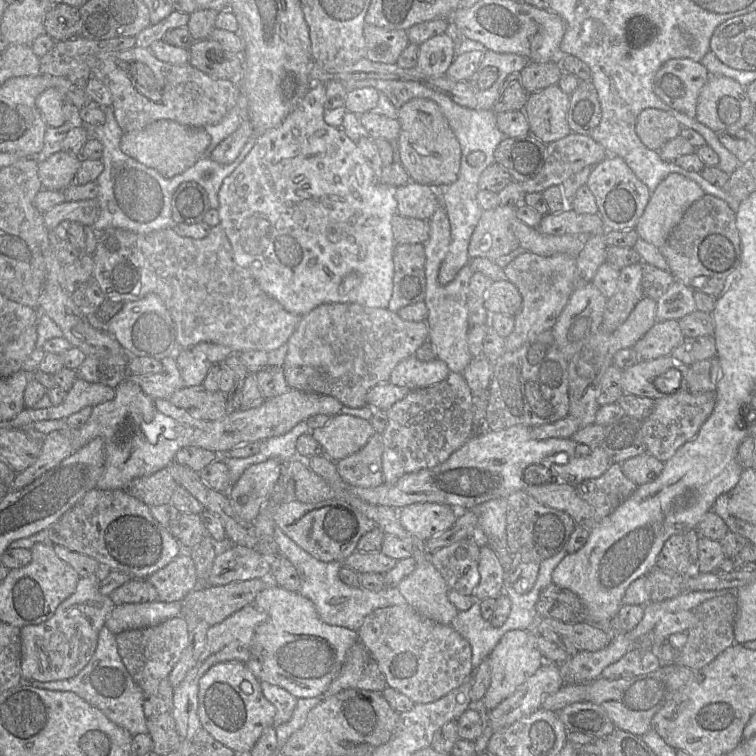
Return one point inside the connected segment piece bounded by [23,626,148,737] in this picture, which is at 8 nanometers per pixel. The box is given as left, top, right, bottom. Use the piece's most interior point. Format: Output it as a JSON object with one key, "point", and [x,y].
{"point":[105,683]}

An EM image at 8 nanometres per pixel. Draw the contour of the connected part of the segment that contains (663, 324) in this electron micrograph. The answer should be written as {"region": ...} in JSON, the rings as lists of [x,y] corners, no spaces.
{"region":[[[678,320],[656,322],[633,348],[641,360],[670,355],[685,339]]]}

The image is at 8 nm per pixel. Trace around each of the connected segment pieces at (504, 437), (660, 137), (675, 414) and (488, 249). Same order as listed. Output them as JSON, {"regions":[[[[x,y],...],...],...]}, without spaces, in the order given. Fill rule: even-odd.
{"regions":[[[[514,425],[502,430],[487,429],[475,433],[446,461],[434,467],[405,474],[392,484],[382,483],[373,488],[350,487],[349,491],[370,504],[389,506],[397,510],[417,502],[436,502],[463,511],[525,490],[526,478],[533,486],[553,482],[548,476],[534,478],[536,472],[533,472],[533,469],[538,466],[549,467],[551,473],[562,482],[578,485],[584,480],[600,477],[612,464],[601,446],[593,448],[588,455],[580,456],[576,453],[578,444],[571,438],[536,440],[531,437],[530,430],[531,428],[524,425]]],[[[645,108],[636,121],[636,131],[641,141],[655,151],[679,135],[681,129],[681,123],[671,112],[658,108]]],[[[716,390],[677,391],[654,401],[652,413],[642,422],[642,435],[647,452],[665,463],[682,445],[696,437],[715,407]]],[[[498,205],[483,212],[470,239],[468,254],[471,259],[482,257],[495,260],[519,247],[519,241],[512,230],[513,220],[517,218],[516,207]]]]}

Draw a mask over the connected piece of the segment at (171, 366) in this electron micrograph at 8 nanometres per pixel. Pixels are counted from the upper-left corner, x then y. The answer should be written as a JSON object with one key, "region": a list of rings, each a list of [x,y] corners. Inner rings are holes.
{"region":[[[175,356],[161,360],[163,370],[153,374],[130,374],[127,379],[133,381],[143,392],[152,398],[169,399],[177,390],[185,386]]]}

